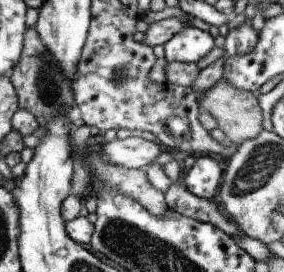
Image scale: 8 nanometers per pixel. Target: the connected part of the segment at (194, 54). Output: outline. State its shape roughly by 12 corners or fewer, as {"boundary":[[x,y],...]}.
{"boundary":[[188,26],[165,45],[172,63],[198,63],[212,33]]}

